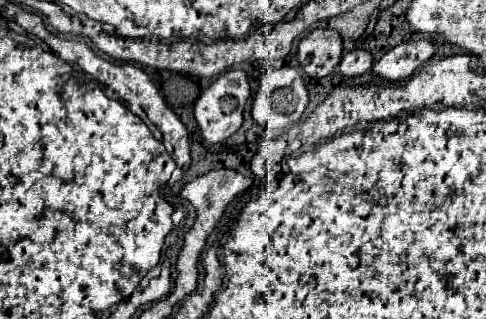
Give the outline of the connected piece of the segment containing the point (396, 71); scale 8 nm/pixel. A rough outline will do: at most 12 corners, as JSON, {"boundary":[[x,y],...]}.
{"boundary":[[430,40],[398,44],[372,74],[406,80],[434,54]]}

